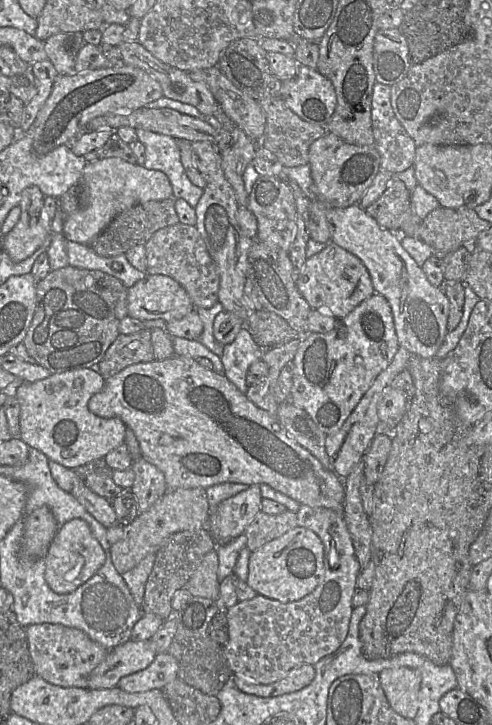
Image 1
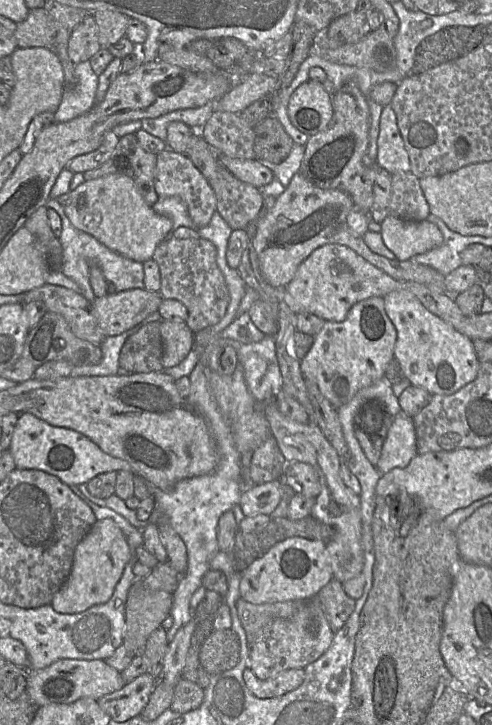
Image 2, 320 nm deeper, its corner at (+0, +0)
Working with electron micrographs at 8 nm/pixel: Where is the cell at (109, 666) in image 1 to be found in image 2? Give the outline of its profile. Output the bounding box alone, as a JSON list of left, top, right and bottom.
[27,659,124,707]

